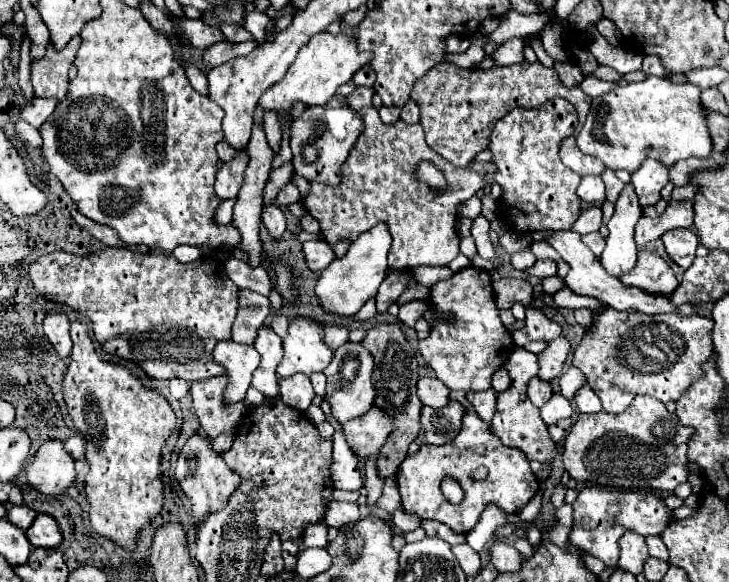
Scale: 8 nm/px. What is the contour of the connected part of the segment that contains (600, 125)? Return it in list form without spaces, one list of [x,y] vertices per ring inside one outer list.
[[[646,77],[640,83],[618,87],[612,93],[592,99],[588,119],[578,133],[580,151],[598,157],[608,169],[636,171],[648,157],[672,165],[686,157],[708,157],[712,139],[708,137],[700,89],[692,83],[672,85],[666,77]]]

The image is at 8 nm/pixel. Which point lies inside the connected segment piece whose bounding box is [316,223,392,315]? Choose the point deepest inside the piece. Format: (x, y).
(346, 284)

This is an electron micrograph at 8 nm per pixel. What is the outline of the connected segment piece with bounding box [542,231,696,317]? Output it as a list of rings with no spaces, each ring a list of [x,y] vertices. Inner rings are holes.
[[[542,231],[544,233],[544,241],[548,245],[552,245],[560,255],[562,259],[570,265],[570,271],[564,279],[564,283],[580,293],[580,295],[590,295],[590,297],[596,297],[600,301],[604,301],[608,307],[614,307],[618,311],[626,311],[626,309],[636,309],[640,313],[646,313],[646,315],[656,315],[656,313],[682,313],[684,317],[688,315],[696,315],[696,305],[694,303],[684,303],[684,305],[674,305],[672,303],[672,297],[664,297],[664,295],[654,295],[654,293],[646,293],[646,291],[640,291],[636,287],[628,287],[624,285],[620,279],[616,277],[610,277],[604,267],[600,265],[598,257],[594,257],[594,253],[582,243],[580,235],[574,233],[574,231]]]

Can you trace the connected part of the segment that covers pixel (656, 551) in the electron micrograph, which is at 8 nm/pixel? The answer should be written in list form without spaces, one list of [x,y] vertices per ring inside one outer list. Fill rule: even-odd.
[[[648,537],[646,539],[646,545],[648,545],[648,551],[650,551],[652,557],[662,559],[662,561],[668,561],[668,551],[666,551],[666,545],[662,543],[660,537]]]

